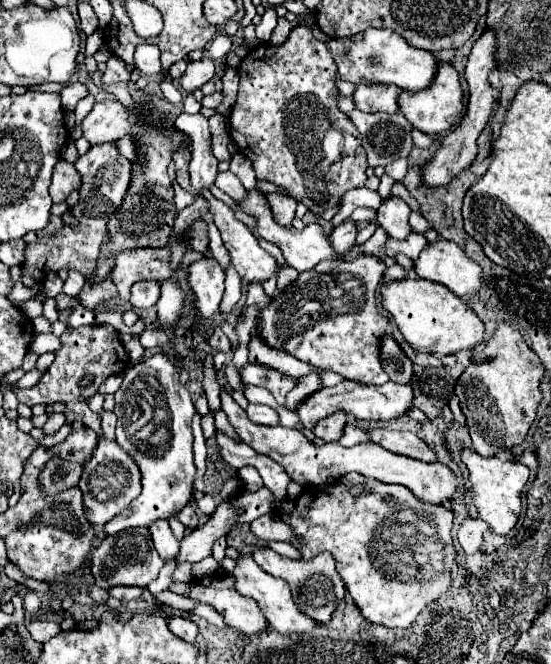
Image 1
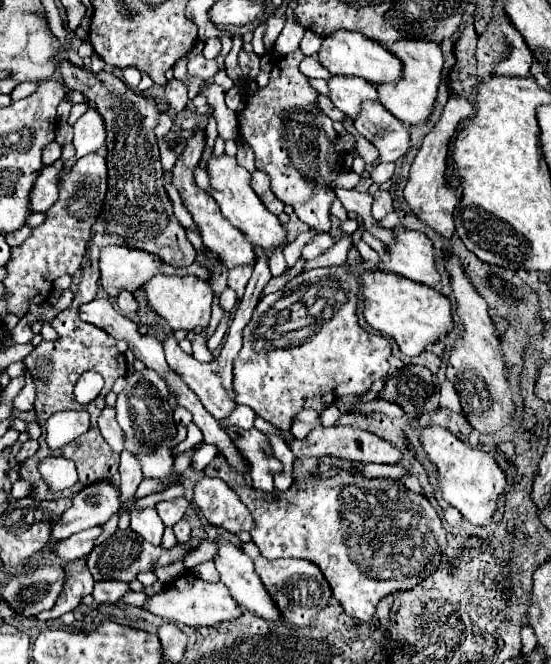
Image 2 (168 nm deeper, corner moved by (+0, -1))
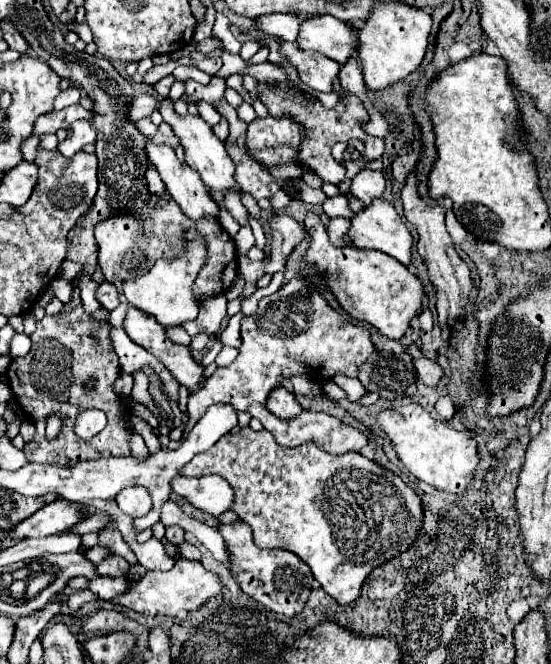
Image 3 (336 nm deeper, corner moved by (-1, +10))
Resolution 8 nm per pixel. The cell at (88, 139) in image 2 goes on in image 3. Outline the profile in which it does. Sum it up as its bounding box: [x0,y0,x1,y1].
[57,121,97,157]

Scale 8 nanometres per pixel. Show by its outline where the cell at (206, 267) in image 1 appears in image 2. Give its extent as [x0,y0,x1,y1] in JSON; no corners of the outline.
[146,276,214,330]

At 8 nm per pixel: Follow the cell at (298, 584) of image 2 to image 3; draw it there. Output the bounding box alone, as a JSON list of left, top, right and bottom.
[217,521,313,617]

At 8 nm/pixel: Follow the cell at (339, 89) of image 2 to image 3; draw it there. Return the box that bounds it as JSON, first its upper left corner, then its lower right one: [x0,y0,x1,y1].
[279,41,341,91]

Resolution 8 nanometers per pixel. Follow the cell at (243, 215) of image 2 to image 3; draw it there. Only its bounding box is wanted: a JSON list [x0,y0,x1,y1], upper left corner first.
[159,97,235,193]

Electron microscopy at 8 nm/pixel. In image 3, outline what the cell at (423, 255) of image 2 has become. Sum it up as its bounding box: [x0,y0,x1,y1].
[349,197,413,267]

